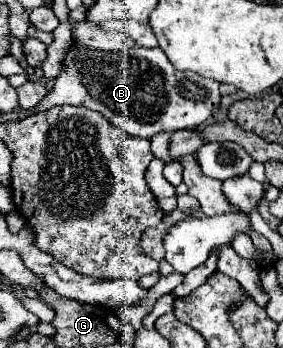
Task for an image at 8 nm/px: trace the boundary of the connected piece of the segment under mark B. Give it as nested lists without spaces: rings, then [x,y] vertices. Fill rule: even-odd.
[[[70,47],[62,69],[54,89],[38,103],[42,111],[48,111],[54,105],[84,105],[136,137],[150,139],[162,131],[174,133],[198,127],[212,117],[212,111],[220,103],[220,83],[196,73],[180,73],[160,47],[134,47],[126,53]],[[186,81],[190,83],[190,91],[186,89]]]

